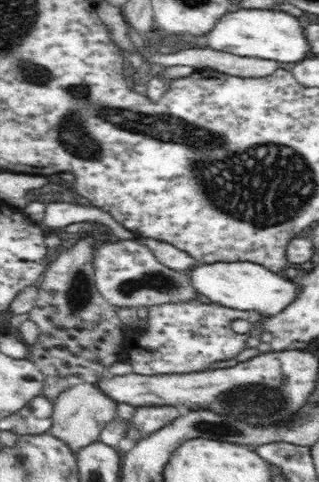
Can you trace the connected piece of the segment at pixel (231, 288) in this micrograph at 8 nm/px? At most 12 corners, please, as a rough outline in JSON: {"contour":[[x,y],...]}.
{"contour":[[249,261],[186,270],[203,300],[264,318],[298,285]]}

